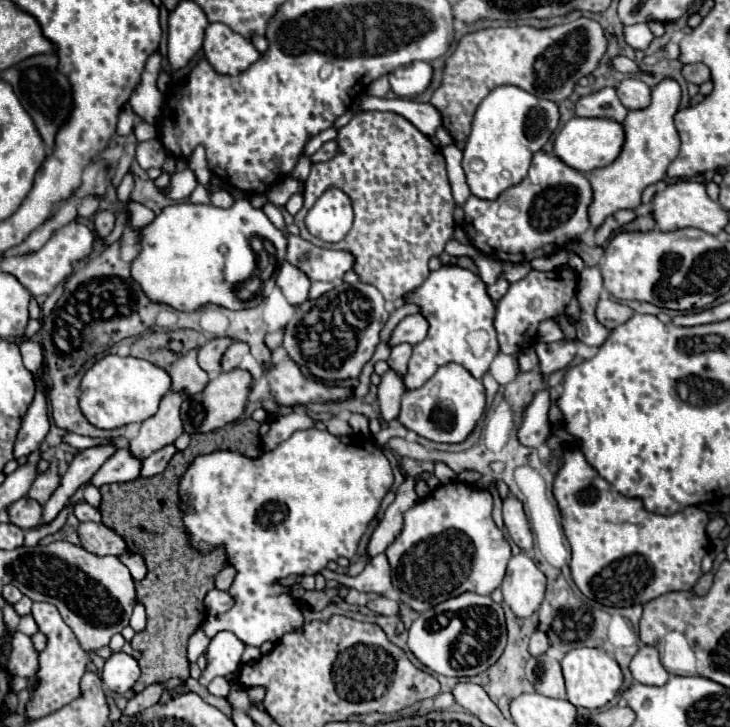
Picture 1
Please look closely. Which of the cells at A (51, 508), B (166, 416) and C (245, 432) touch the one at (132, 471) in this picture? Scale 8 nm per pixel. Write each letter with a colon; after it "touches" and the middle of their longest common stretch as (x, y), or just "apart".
A: touches (100, 466)
B: touches (132, 456)
C: touches (118, 482)

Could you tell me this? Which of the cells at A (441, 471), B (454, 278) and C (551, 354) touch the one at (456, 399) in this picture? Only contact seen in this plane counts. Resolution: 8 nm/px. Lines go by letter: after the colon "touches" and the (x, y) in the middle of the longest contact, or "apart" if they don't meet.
A: apart
B: touches (440, 367)
C: apart

